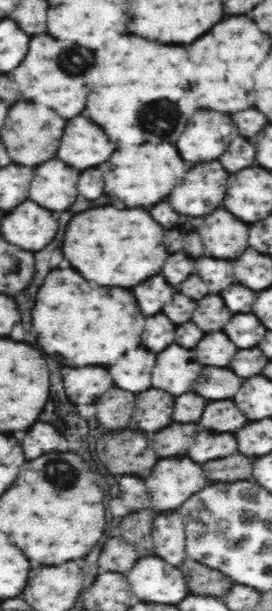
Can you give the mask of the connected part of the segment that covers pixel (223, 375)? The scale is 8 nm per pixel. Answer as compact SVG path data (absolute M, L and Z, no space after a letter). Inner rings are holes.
M205 367L199 379L195 381L195 393L199 393L205 399L219 401L219 399L231 399L243 379L237 377L233 371L223 369L223 367Z

